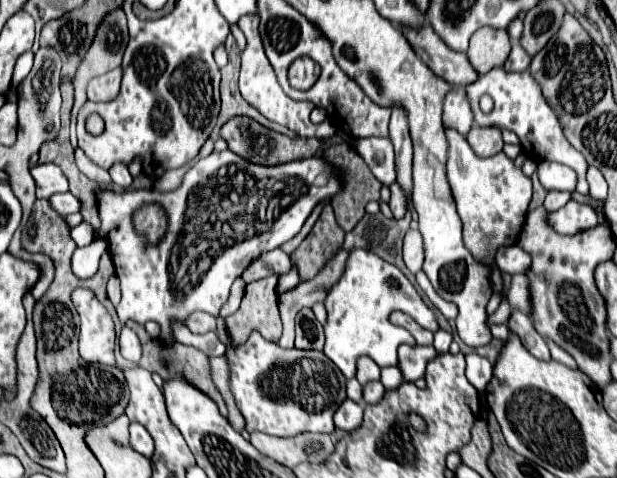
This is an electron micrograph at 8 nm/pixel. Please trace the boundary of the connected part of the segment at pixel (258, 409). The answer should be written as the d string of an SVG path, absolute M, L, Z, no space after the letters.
M252 332L248 342L236 350L226 352L232 372L232 392L240 412L246 418L246 430L266 432L272 436L296 436L300 432L326 432L334 430L334 412L346 398L346 378L336 370L336 364L320 350L284 350L270 340L264 340L258 332Z

